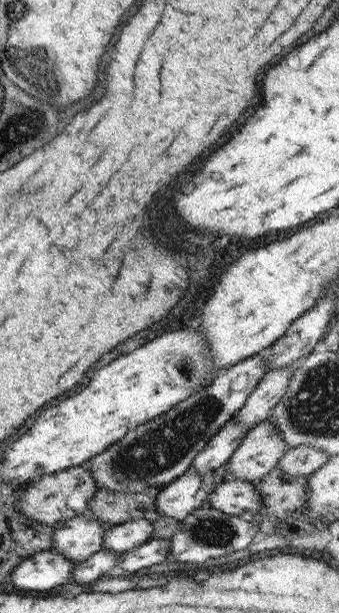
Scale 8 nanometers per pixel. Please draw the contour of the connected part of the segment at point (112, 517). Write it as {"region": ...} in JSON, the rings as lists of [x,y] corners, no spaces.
{"region":[[[145,487],[141,492],[97,488],[88,502],[88,513],[103,524],[121,524],[134,519],[154,521],[158,517],[156,500],[159,487]]]}

